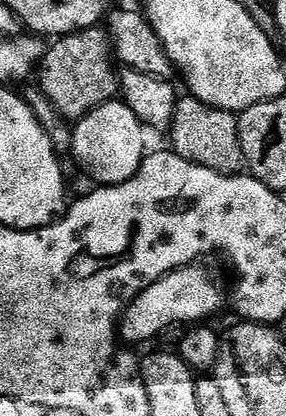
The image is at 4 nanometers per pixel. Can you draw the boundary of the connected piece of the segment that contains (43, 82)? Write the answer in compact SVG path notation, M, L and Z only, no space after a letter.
M95 26L85 28L82 32L72 32L69 36L57 37L47 47L36 72L37 83L48 102L70 122L81 120L94 108L115 99L120 92L120 76L117 71L114 73L110 37L100 29Z

